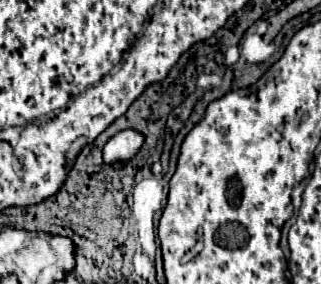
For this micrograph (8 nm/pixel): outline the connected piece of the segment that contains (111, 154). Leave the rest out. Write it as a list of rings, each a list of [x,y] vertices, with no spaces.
[[[123,129],[117,135],[113,135],[105,147],[103,147],[103,163],[123,167],[127,161],[131,161],[143,147],[145,135],[133,129]]]

